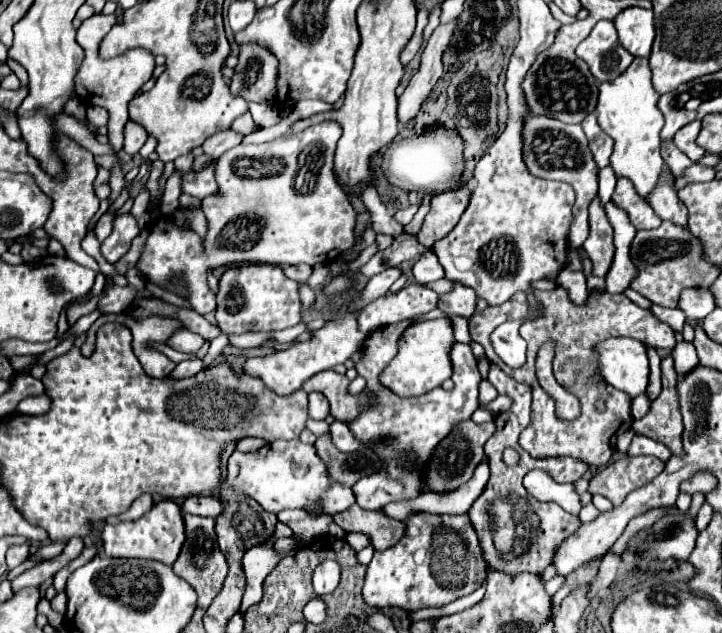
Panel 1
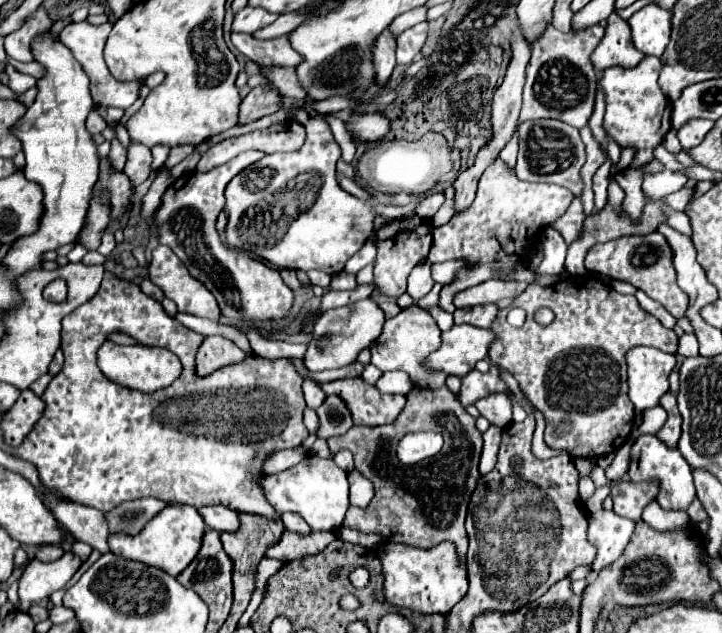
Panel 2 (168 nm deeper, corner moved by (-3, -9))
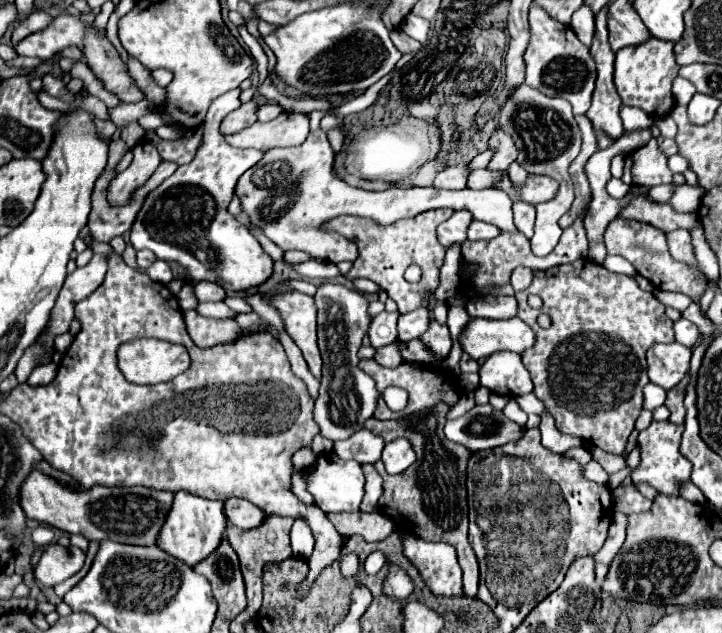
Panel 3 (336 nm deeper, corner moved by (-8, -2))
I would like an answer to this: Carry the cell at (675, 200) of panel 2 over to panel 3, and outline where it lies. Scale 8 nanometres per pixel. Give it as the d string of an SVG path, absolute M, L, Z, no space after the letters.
M638 196L634 198L622 212L622 218L632 218L632 220L640 220L646 224L652 224L654 228L662 230L662 232L672 232L678 228L696 228L702 222L698 220L696 213L678 213L670 208L670 204L658 204L648 200L648 196Z

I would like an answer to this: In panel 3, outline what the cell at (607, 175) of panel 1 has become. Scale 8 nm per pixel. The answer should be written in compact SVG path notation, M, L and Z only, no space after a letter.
M622 106L622 122L628 132L640 130L640 128L650 128L654 124L654 118L648 116L642 108L636 106Z

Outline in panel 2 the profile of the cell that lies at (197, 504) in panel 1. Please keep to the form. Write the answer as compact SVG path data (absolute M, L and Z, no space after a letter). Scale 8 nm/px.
M213 505L213 507L203 507L199 509L199 513L203 515L203 521L207 523L207 527L215 529L215 531L235 531L239 527L239 519L237 513L231 511L229 507L223 505Z

